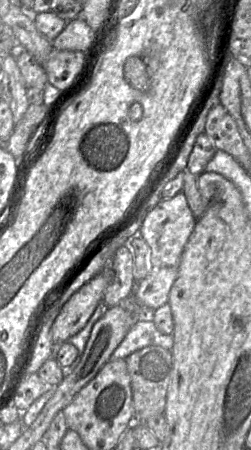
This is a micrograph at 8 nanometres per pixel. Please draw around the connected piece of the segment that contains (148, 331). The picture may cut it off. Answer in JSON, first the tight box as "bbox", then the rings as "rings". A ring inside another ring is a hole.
{"bbox":[110,296,174,360],"rings":[[[132,296],[130,297],[133,301],[137,303],[137,306],[139,309],[142,309],[142,311],[145,314],[145,317],[142,320],[139,320],[137,323],[135,323],[130,330],[128,331],[127,335],[123,339],[123,341],[117,346],[117,348],[113,351],[110,360],[116,360],[116,359],[125,359],[127,356],[132,354],[135,351],[141,350],[148,346],[160,346],[162,348],[165,348],[167,350],[171,350],[174,344],[173,336],[172,334],[167,335],[161,333],[155,326],[153,320],[153,312],[155,310],[149,310],[142,307]]]}

